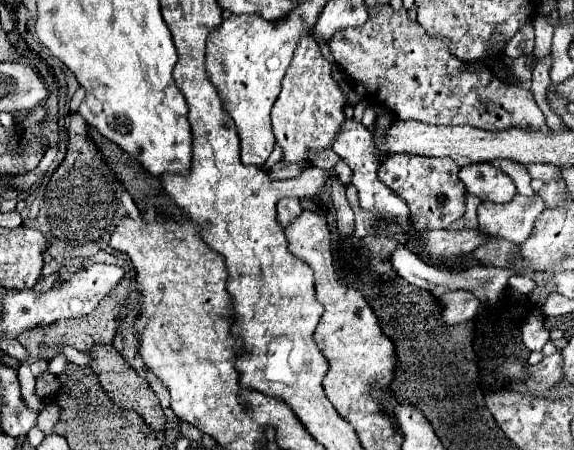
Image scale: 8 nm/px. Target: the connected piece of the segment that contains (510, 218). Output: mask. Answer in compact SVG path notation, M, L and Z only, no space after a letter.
M515 195L509 203L481 203L477 209L479 229L489 237L501 237L521 245L535 227L535 219L545 209L541 195Z

